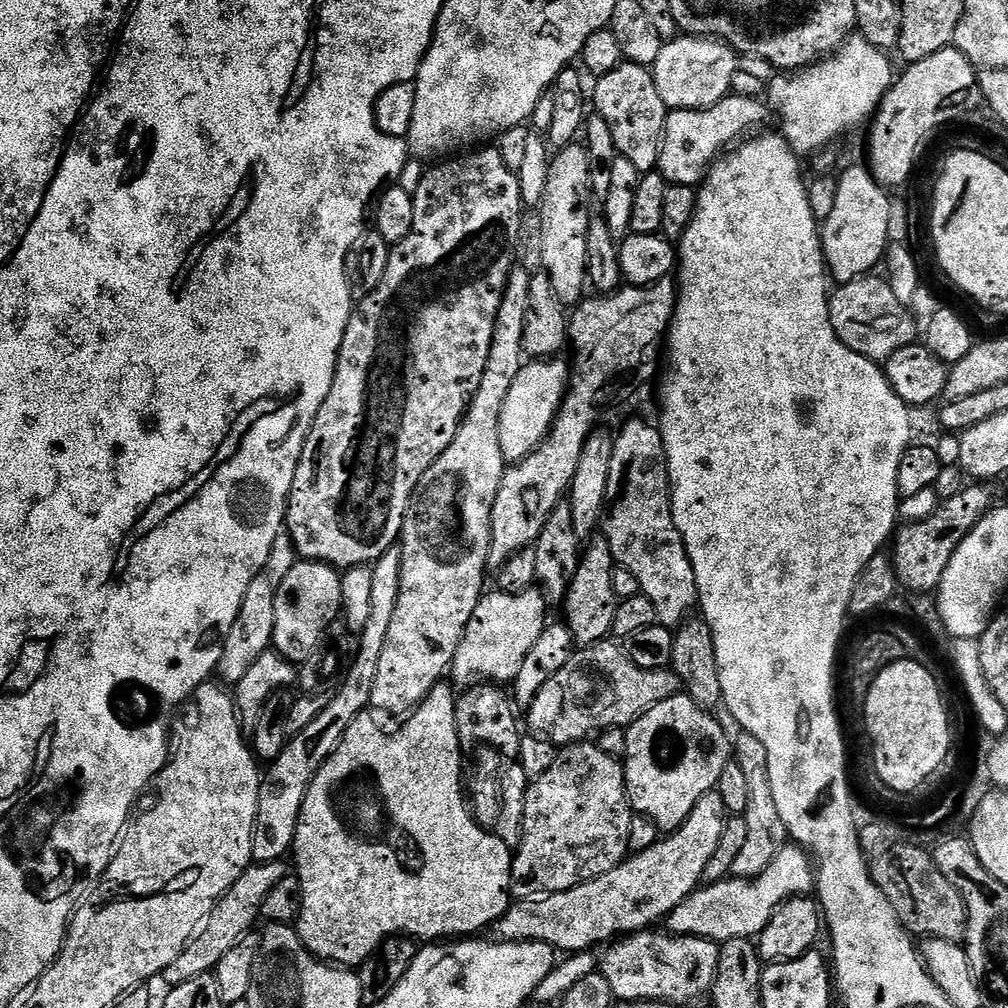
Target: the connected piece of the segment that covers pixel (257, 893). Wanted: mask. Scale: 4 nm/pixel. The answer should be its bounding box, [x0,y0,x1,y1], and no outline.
[162,860,290,986]

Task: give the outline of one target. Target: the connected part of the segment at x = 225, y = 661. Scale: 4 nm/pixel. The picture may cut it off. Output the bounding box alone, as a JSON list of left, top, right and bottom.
[216,530,297,686]

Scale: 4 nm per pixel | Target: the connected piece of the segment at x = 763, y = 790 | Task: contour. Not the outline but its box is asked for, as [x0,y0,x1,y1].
[732,731,790,878]

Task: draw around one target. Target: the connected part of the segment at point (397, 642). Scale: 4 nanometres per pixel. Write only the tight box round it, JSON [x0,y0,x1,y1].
[373,267,533,714]

